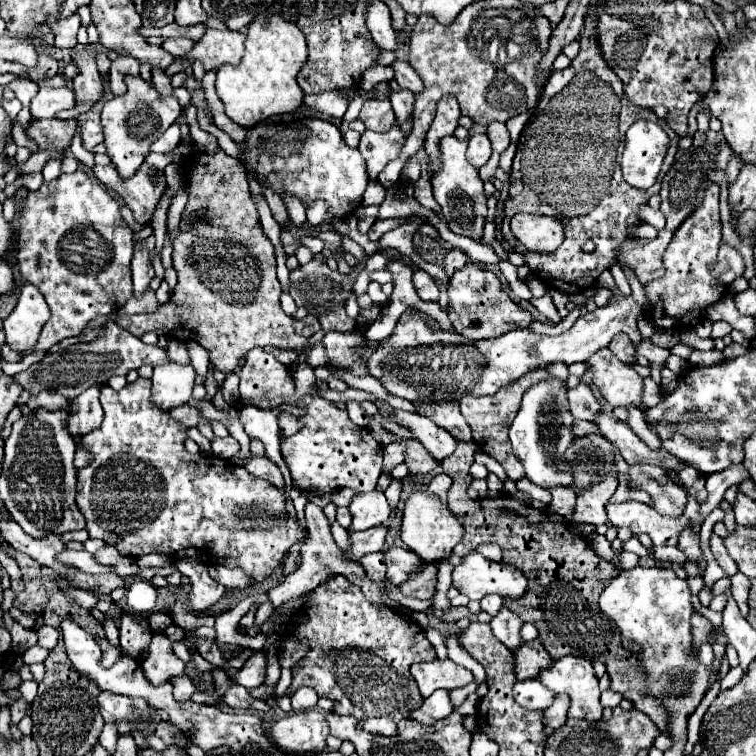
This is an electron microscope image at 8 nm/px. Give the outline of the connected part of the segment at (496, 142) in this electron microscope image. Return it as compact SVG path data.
M493 121L493 123L487 125L487 137L491 139L493 151L497 151L497 153L503 153L509 147L509 143L511 143L505 125L499 123L499 121Z

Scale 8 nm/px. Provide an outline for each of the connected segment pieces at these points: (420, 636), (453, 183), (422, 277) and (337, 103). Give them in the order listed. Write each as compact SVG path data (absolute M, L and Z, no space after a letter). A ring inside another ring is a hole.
M341 575L317 587L301 613L307 615L307 623L289 635L307 637L311 649L299 661L299 669L293 667L289 695L303 685L313 687L319 697L335 701L335 713L353 715L365 731L395 735L397 723L423 701L409 667L423 659L435 659L435 649L423 629L409 615L367 601L361 587Z
M447 135L447 137L441 139L441 143L439 143L441 169L433 173L433 177L431 177L431 185L433 185L433 197L435 197L435 201L439 203L441 213L443 213L443 217L445 217L449 229L451 229L453 233L467 235L467 237L471 237L471 239L481 241L481 235L483 235L483 223L485 223L485 217L487 217L487 197L485 197L485 193L483 193L483 181L479 179L477 169L465 159L465 147L467 147L468 139L469 137L467 137L465 141L457 141L457 139L453 139L453 135Z
M419 273L417 277L413 277L413 285L423 301L439 301L439 287L427 273Z
M323 91L323 93L315 93L315 95L305 95L305 105L335 117L335 119L343 119L347 107L349 107L349 99L345 99L339 91Z

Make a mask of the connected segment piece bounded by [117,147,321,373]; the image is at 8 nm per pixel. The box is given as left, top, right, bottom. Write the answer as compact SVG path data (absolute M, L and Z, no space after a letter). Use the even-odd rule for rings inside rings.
M217 147L215 153L195 151L185 165L185 189L187 205L181 215L179 235L173 241L173 267L179 281L171 293L171 299L165 305L159 305L157 313L119 317L117 323L137 337L147 331L157 331L157 335L167 335L171 339L197 341L209 351L211 363L223 373L233 373L239 367L239 359L255 347L273 345L301 351L307 345L307 339L317 333L321 325L319 321L293 321L281 309L281 285L275 275L275 247L261 227L241 163L237 163L235 157L229 157L221 147ZM199 209L205 209L205 217L193 217L193 213Z

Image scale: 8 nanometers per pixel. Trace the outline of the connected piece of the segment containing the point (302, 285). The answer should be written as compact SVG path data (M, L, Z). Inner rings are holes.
M313 259L307 265L301 265L299 269L291 271L289 293L291 293L293 301L297 303L297 307L305 307L309 315L321 317L321 315L341 309L347 303L347 299L353 295L355 279L357 279L355 271L351 271L349 275L343 275L335 269L329 269L325 263L321 263L321 259Z

